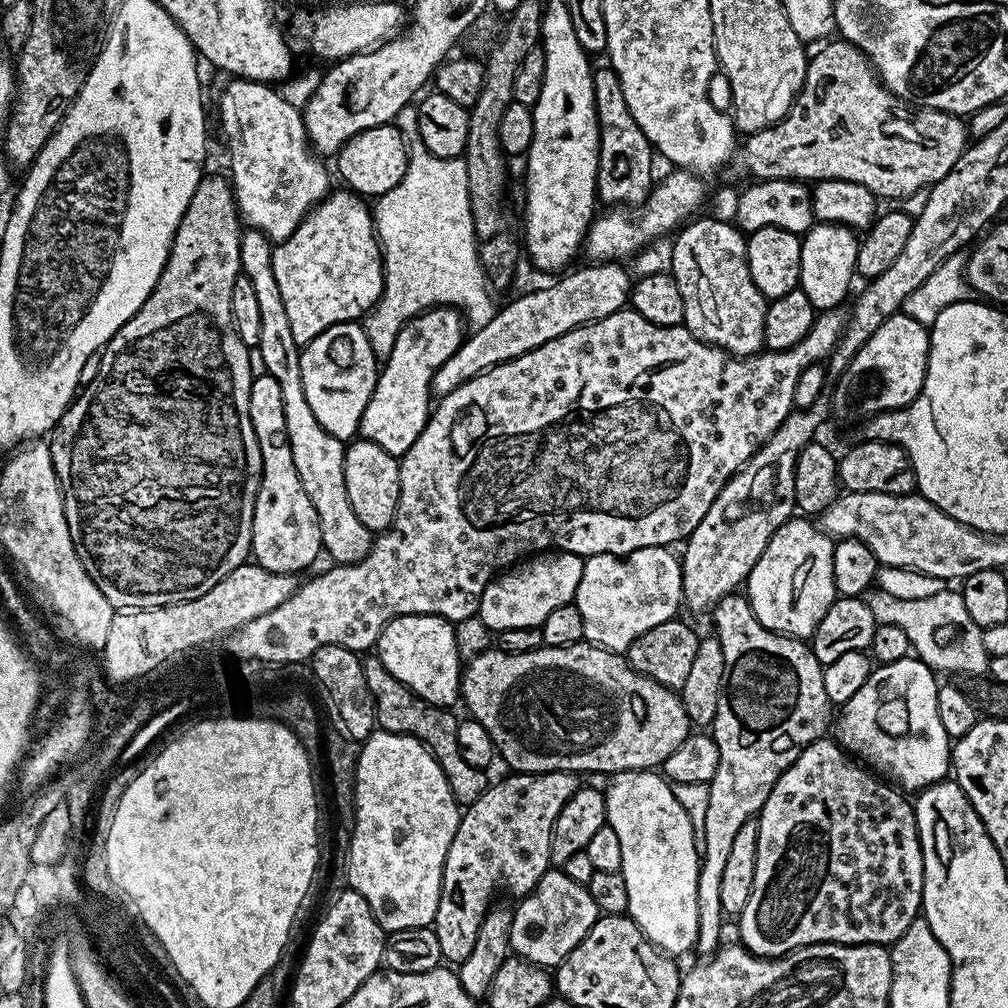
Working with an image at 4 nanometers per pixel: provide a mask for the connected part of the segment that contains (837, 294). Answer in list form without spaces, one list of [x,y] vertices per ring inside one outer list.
[[[820,222],[803,235],[800,243],[802,262],[798,286],[818,312],[838,308],[845,303],[843,300],[848,294],[852,276],[855,277],[856,274],[859,241],[857,233],[843,224]]]

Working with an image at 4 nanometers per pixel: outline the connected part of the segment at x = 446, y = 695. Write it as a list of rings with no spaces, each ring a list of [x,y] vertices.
[[[399,616],[382,630],[375,651],[382,666],[398,678],[414,694],[438,708],[448,708],[461,699],[462,661],[458,642],[454,642],[454,627],[440,616]]]

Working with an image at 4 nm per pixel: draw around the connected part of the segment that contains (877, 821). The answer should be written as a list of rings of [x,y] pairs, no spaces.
[[[821,738],[806,746],[806,750],[802,750],[800,757],[778,778],[778,782],[770,790],[766,802],[759,810],[756,820],[758,858],[754,870],[754,890],[750,890],[750,902],[746,902],[746,910],[742,910],[738,918],[739,943],[754,955],[769,958],[786,956],[797,948],[806,947],[807,944],[863,944],[865,942],[885,946],[895,944],[897,938],[906,930],[906,926],[910,926],[910,922],[914,922],[921,915],[924,903],[924,859],[916,829],[916,809],[913,801],[907,800],[903,795],[907,796],[891,783],[877,778],[867,767],[857,763],[835,739]]]

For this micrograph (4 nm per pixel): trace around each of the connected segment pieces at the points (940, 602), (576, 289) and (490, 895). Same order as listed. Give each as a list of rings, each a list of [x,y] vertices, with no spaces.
[[[959,591],[932,592],[929,596],[916,597],[875,592],[867,597],[867,601],[876,623],[906,630],[906,638],[910,638],[912,643],[912,652],[933,673],[957,672],[960,676],[982,677],[987,673],[990,658],[986,654],[986,645],[982,643],[984,629],[974,622],[974,618],[970,618]]]
[[[588,262],[585,263],[585,268],[580,268],[577,272],[569,271],[567,274],[569,276],[561,275],[559,278],[561,280],[556,280],[553,284],[548,284],[545,288],[540,288],[537,292],[528,292],[525,296],[520,296],[517,300],[512,300],[508,305],[501,307],[494,314],[494,318],[490,318],[490,322],[486,322],[486,326],[482,326],[481,328],[475,329],[465,340],[461,342],[458,346],[458,350],[454,350],[454,354],[450,354],[450,358],[446,358],[446,362],[442,362],[442,366],[438,366],[438,370],[434,374],[434,378],[432,379],[432,390],[433,393],[437,397],[445,396],[446,394],[450,394],[454,390],[458,390],[458,386],[460,384],[465,384],[470,378],[474,378],[478,373],[485,372],[487,368],[493,368],[494,366],[498,366],[499,364],[504,364],[508,360],[513,360],[514,358],[518,358],[522,354],[526,354],[530,350],[534,350],[538,346],[542,346],[546,342],[550,342],[554,338],[558,338],[562,334],[566,334],[572,328],[579,328],[582,324],[593,324],[596,320],[601,320],[602,318],[606,318],[610,314],[614,314],[615,312],[620,311],[621,308],[625,307],[629,303],[630,293],[632,290],[632,286],[634,283],[633,277],[628,277],[628,272],[624,269],[625,265],[620,262]]]
[[[518,772],[508,774],[505,780],[493,783],[486,790],[486,794],[482,794],[482,798],[478,798],[478,802],[467,805],[463,809],[460,817],[460,825],[454,834],[454,842],[450,842],[450,850],[446,854],[446,862],[444,863],[444,873],[442,874],[442,886],[440,887],[440,897],[438,898],[438,910],[436,911],[436,919],[434,927],[438,934],[438,946],[442,946],[442,957],[445,961],[451,962],[453,965],[459,966],[465,958],[470,954],[470,950],[474,950],[474,938],[478,938],[478,928],[482,926],[482,918],[488,909],[493,907],[496,892],[509,892],[515,898],[523,898],[536,888],[537,882],[545,876],[550,870],[550,861],[552,858],[552,827],[558,818],[558,814],[562,814],[562,806],[566,806],[566,802],[570,802],[570,798],[582,787],[582,780],[575,772]]]

